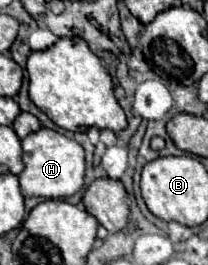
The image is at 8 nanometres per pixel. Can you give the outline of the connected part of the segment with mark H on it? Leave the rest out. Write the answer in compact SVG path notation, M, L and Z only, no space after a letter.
M39 128L37 132L21 140L21 144L23 144L25 170L19 174L19 184L21 184L21 194L25 198L29 196L67 198L83 188L85 154L83 154L83 148L75 140L63 136L57 130Z

